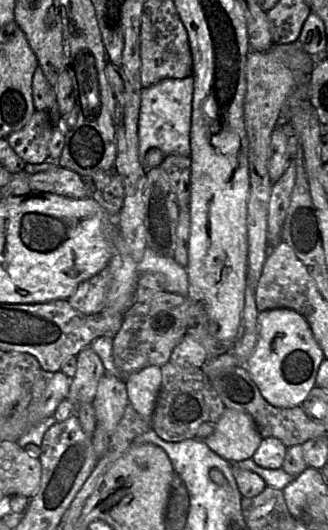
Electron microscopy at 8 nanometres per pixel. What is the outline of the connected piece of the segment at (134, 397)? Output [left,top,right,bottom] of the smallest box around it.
[125,366,162,421]

